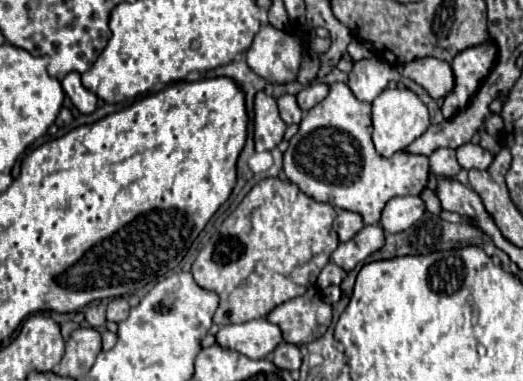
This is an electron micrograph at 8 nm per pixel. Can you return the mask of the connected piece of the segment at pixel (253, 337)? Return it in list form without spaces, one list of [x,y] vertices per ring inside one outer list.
[[[266,318],[250,320],[244,324],[222,326],[216,334],[216,342],[222,348],[236,350],[252,360],[268,358],[272,350],[282,342],[282,330]]]

